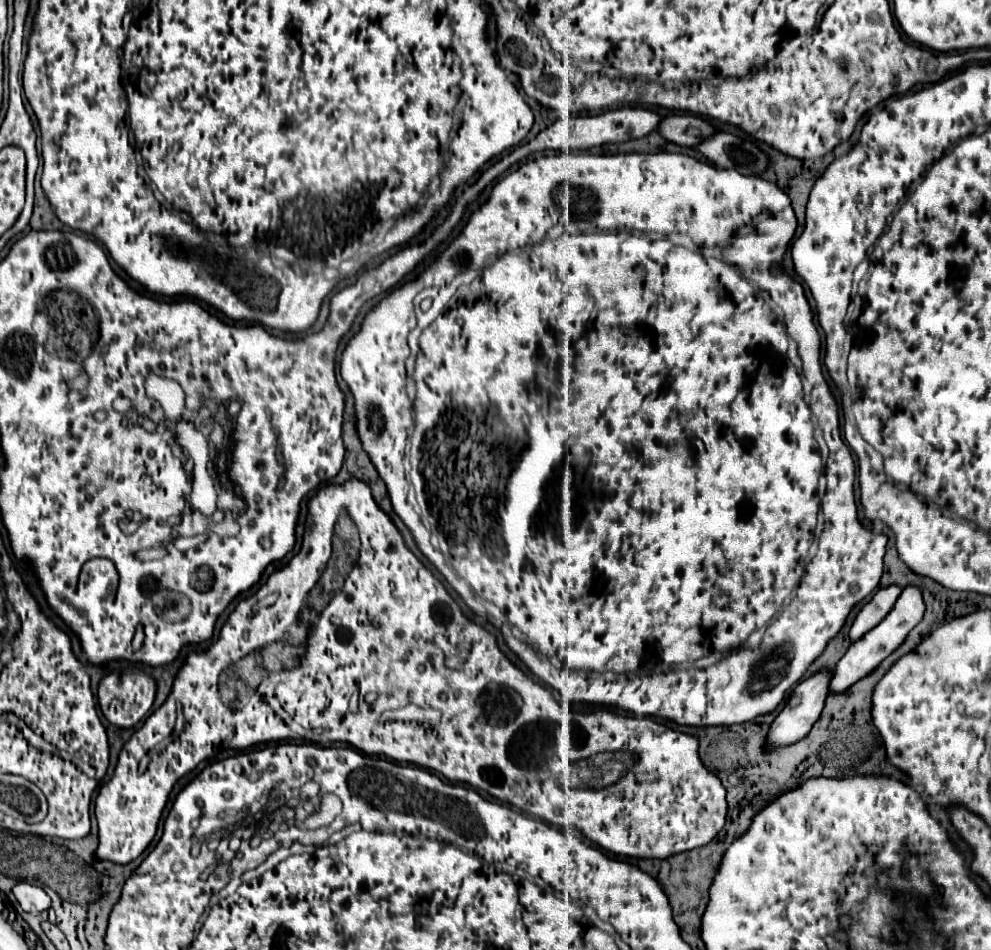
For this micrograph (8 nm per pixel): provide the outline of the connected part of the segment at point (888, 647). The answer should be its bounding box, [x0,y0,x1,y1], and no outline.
[832,587,924,693]

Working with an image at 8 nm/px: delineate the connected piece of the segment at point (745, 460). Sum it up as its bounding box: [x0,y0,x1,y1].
[340,152,888,727]

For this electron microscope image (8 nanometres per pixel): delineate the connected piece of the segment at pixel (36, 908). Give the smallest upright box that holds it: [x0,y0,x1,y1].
[12,881,50,915]

